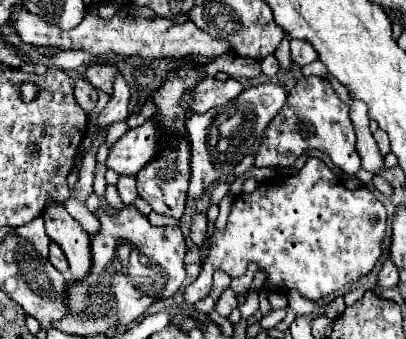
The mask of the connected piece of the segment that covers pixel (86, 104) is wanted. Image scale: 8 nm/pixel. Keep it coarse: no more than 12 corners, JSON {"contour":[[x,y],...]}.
{"contour":[[79,77],[75,83],[75,99],[87,115],[97,105],[93,85]]}

